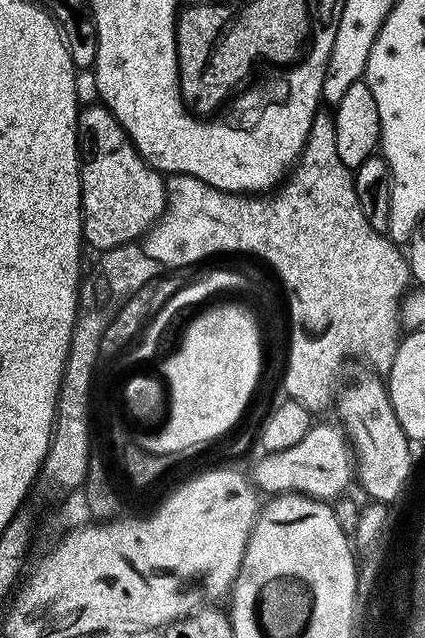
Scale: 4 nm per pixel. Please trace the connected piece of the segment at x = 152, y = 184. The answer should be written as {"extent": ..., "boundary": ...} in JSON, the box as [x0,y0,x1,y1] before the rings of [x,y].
{"extent":[78,104,166,252],"boundary":[[[86,104],[79,109],[78,148],[85,245],[101,252],[137,243],[166,210],[166,178],[139,156],[138,149],[107,106]]]}

